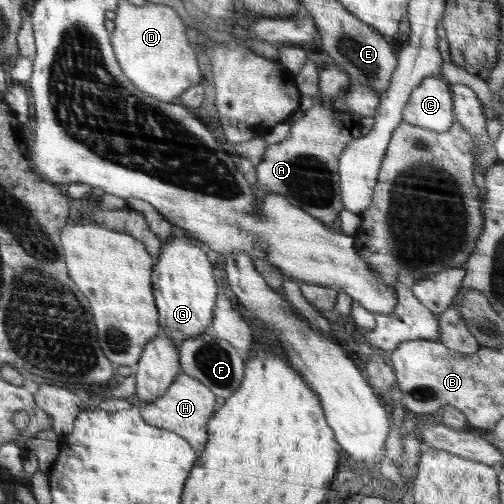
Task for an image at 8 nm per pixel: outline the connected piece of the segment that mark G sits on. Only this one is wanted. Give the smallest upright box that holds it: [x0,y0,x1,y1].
[151,235,216,346]

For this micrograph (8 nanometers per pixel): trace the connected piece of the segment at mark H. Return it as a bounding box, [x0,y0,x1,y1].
[138,372,216,454]

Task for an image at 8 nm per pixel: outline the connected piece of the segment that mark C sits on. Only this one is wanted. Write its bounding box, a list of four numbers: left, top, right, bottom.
[402,76,455,133]

